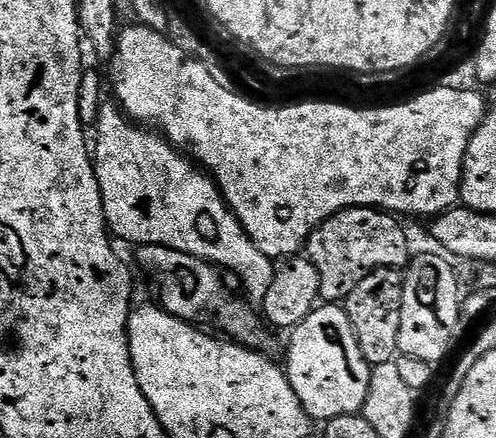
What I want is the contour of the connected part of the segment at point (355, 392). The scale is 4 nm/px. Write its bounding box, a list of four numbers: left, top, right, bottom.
[286,302,372,422]

